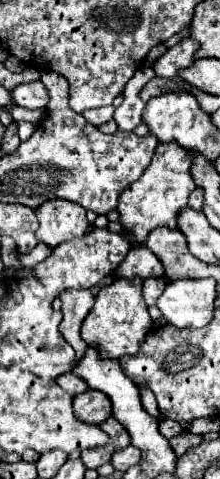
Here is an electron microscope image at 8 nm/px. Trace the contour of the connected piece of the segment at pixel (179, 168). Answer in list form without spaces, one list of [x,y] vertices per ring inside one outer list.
[[[158,143],[150,167],[120,195],[116,211],[120,213],[124,237],[132,245],[144,245],[148,233],[158,227],[178,229],[178,215],[188,207],[188,195],[194,191],[194,181],[190,181],[190,161],[190,153],[178,143]]]

